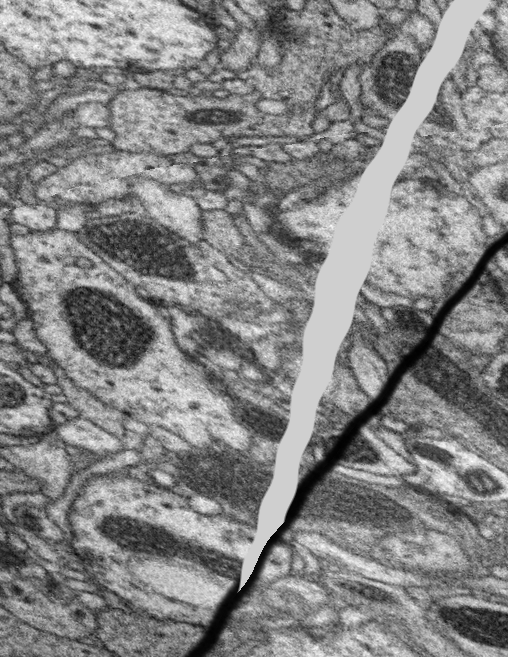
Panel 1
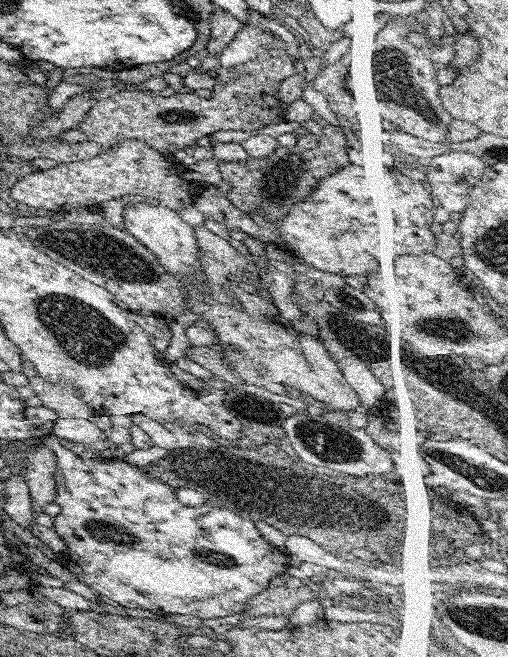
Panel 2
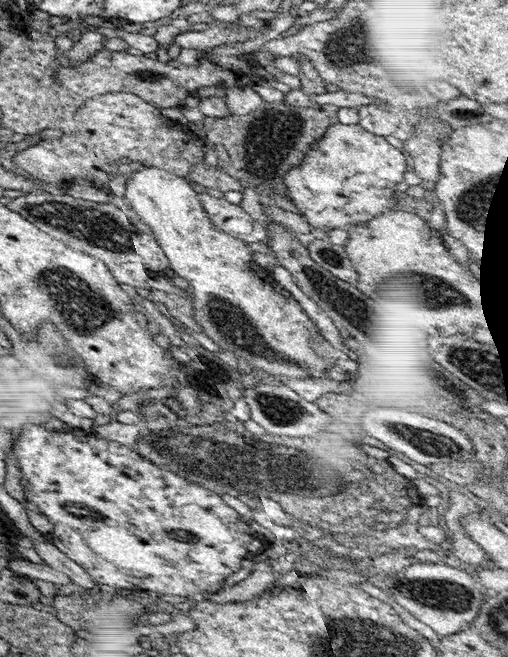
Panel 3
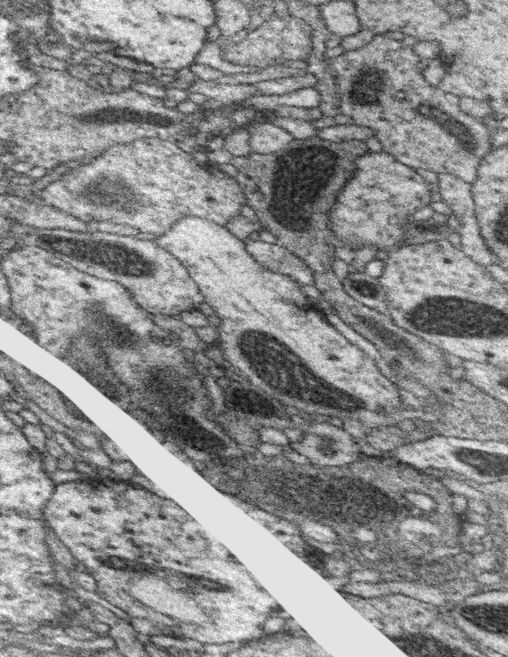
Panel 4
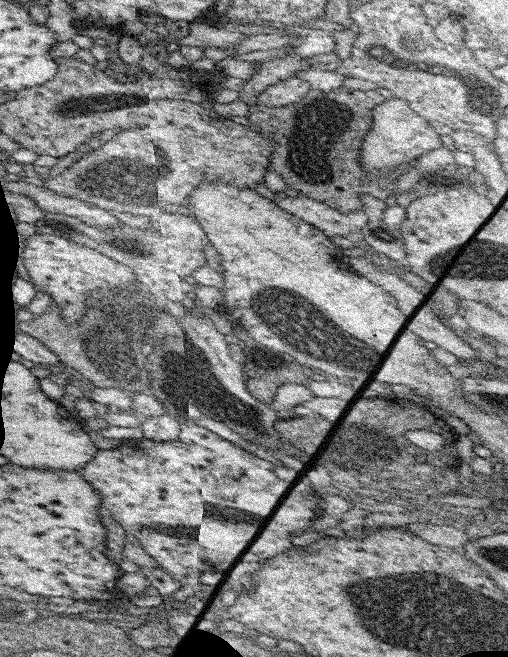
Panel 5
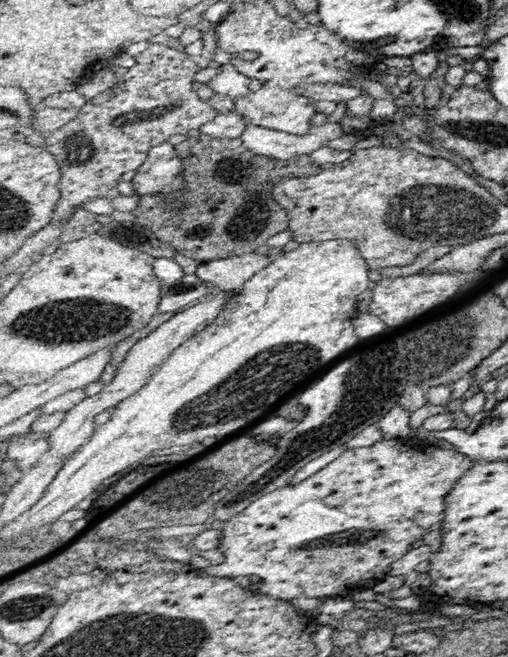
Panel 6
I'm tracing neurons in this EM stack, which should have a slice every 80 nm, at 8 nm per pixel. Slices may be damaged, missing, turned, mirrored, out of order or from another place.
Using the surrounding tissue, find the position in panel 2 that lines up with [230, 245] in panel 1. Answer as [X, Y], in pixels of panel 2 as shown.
[204, 254]

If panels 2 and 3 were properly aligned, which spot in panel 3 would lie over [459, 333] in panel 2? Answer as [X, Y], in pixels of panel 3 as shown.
[431, 294]

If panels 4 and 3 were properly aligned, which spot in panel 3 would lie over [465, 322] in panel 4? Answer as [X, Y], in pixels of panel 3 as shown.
[427, 296]

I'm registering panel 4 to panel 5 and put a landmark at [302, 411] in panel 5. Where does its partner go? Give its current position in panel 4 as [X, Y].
[281, 452]

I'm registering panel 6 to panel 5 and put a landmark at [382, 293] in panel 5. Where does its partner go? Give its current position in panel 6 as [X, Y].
[185, 345]

